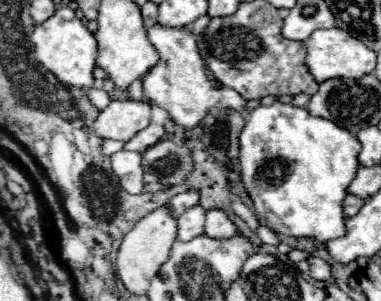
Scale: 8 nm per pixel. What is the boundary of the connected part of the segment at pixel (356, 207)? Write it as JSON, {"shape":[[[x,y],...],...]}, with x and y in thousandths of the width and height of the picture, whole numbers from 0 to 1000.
{"shape":[[[916,645],[916,651],[906,658],[906,671],[900,671],[900,684],[906,684],[906,718],[932,718],[932,711],[948,698],[953,678],[958,678],[953,658]]]}

